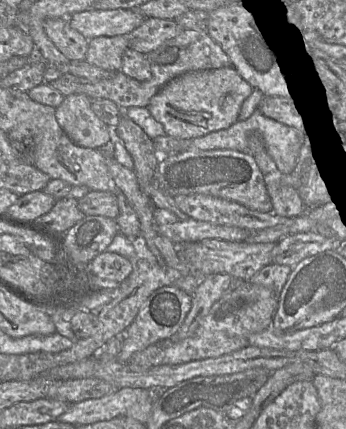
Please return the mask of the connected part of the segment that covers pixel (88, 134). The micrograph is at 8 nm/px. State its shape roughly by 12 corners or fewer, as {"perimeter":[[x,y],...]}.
{"perimeter":[[85,94],[65,96],[55,116],[79,146],[114,138]]}

